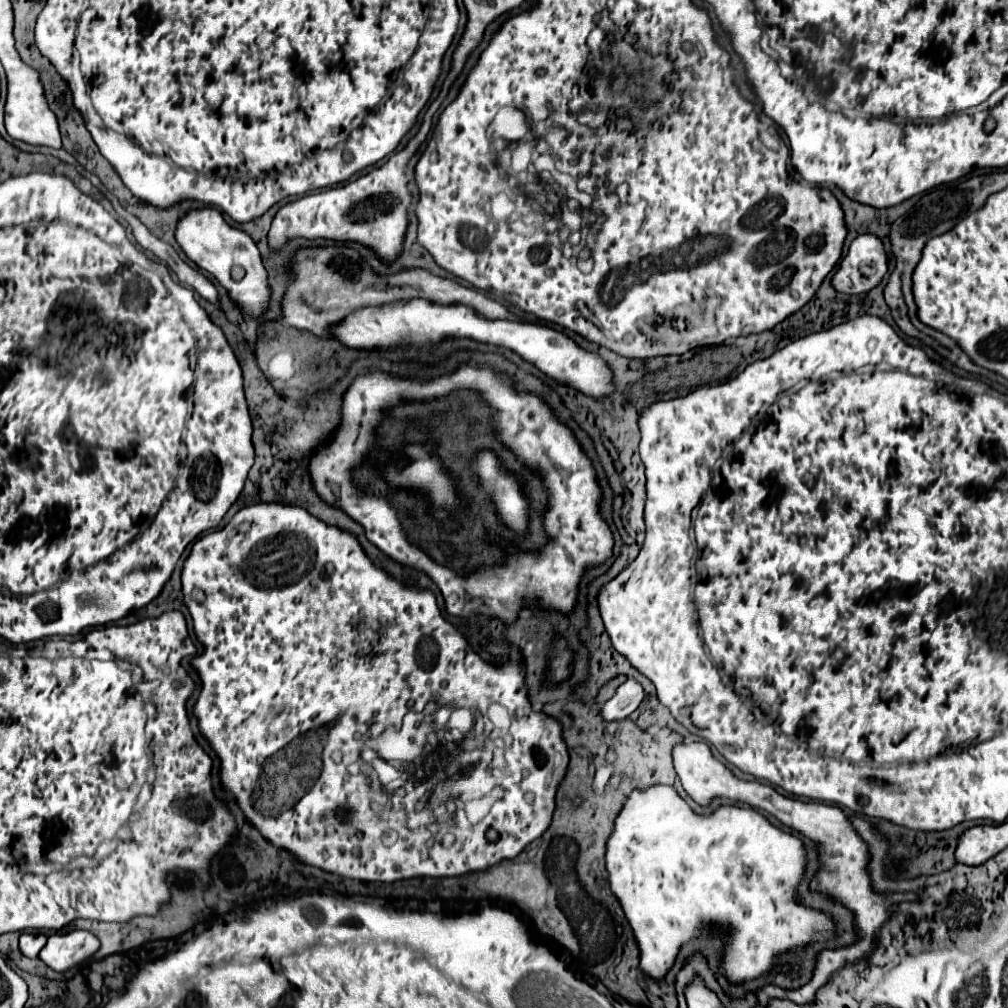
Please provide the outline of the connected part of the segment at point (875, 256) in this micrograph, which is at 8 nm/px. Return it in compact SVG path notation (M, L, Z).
M866 233L866 235L860 235L852 241L848 255L840 263L840 269L836 271L836 275L832 279L832 285L838 287L838 291L842 291L842 293L850 293L850 295L864 293L864 291L874 289L882 281L886 271L888 271L888 253L884 249L882 239L872 233Z

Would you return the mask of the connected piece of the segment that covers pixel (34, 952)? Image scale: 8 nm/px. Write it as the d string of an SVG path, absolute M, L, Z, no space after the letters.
M22 933L20 935L20 951L26 957L38 957L44 945L46 945L46 935L42 933Z

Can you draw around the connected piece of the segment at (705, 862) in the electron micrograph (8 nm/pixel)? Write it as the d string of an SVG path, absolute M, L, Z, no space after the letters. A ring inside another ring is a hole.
M656 783L634 789L614 819L604 859L610 891L624 909L640 951L640 969L656 981L662 981L668 975L680 949L698 939L706 925L716 925L720 929L710 935L722 939L720 967L730 985L742 985L768 973L782 973L788 979L798 979L802 975L802 965L778 959L786 953L798 955L814 943L836 939L834 919L798 899L796 885L804 881L808 863L804 843L796 835L774 827L752 807L720 805L716 811L696 813L670 785Z

